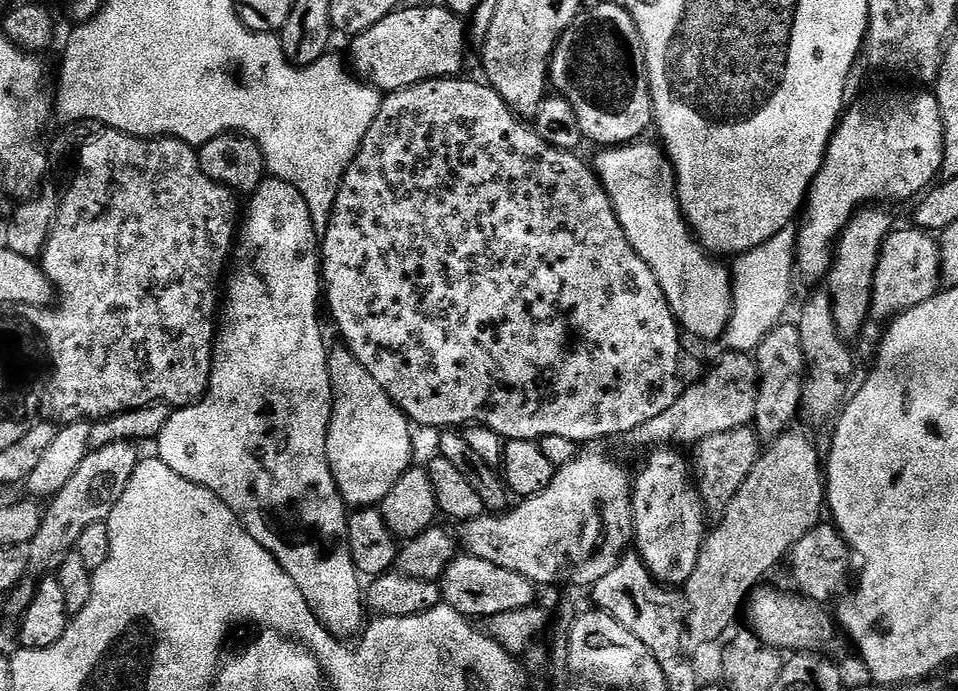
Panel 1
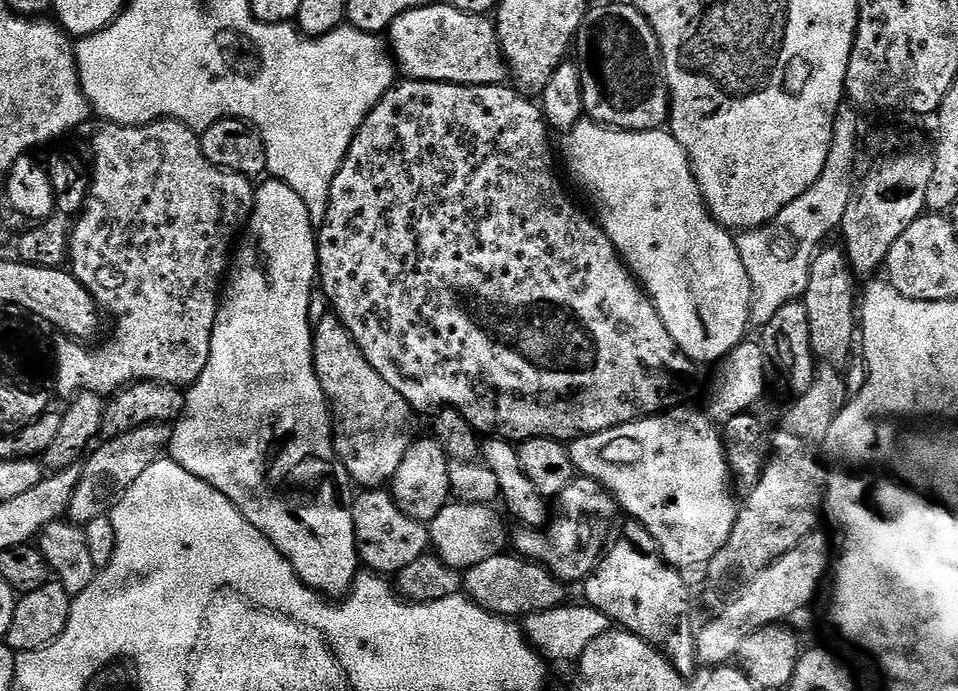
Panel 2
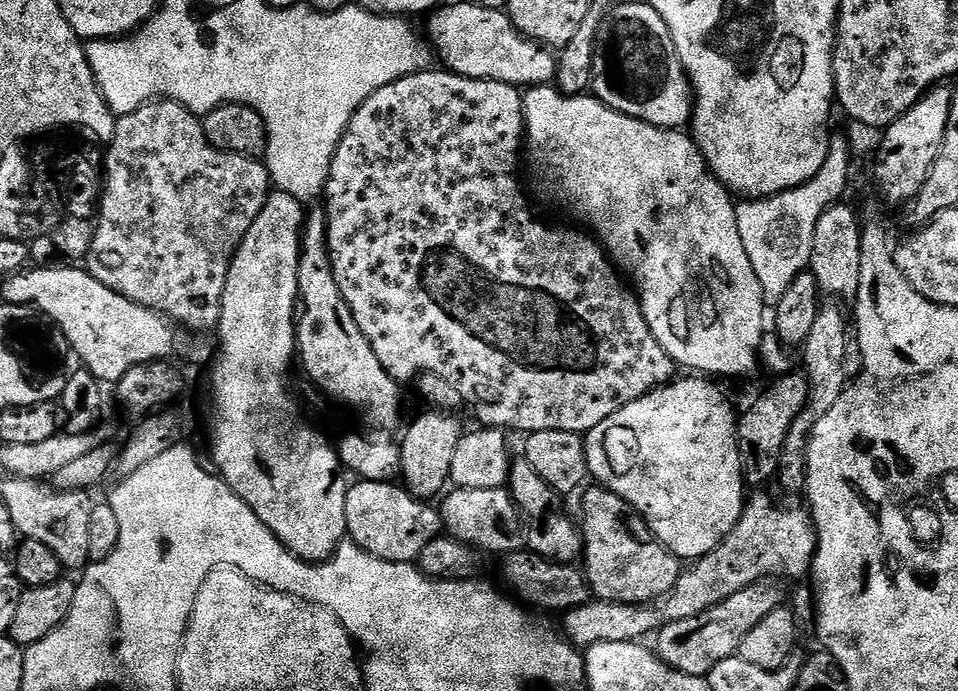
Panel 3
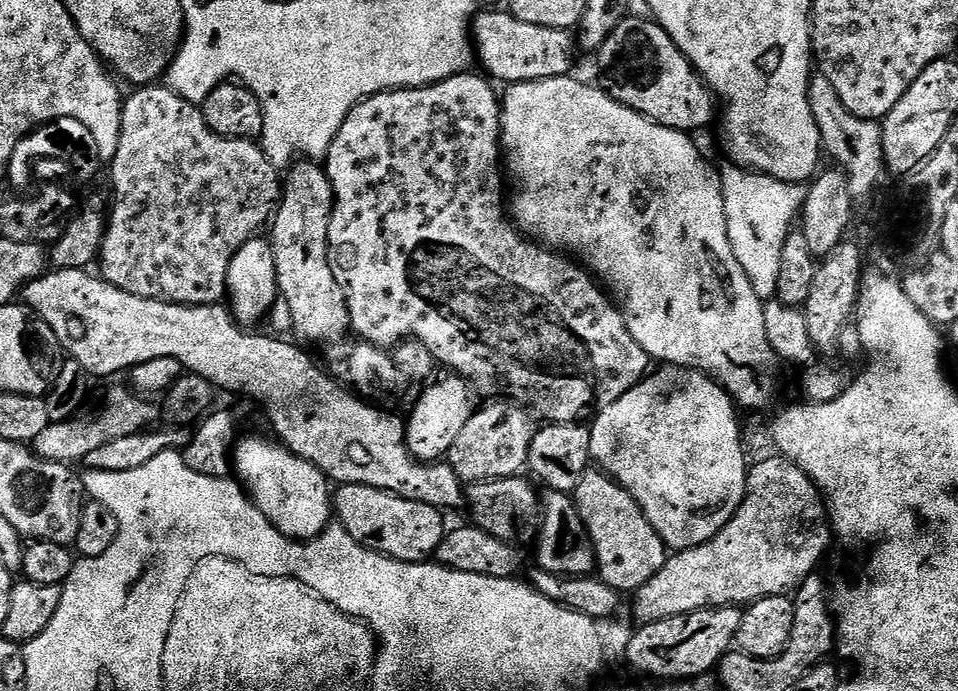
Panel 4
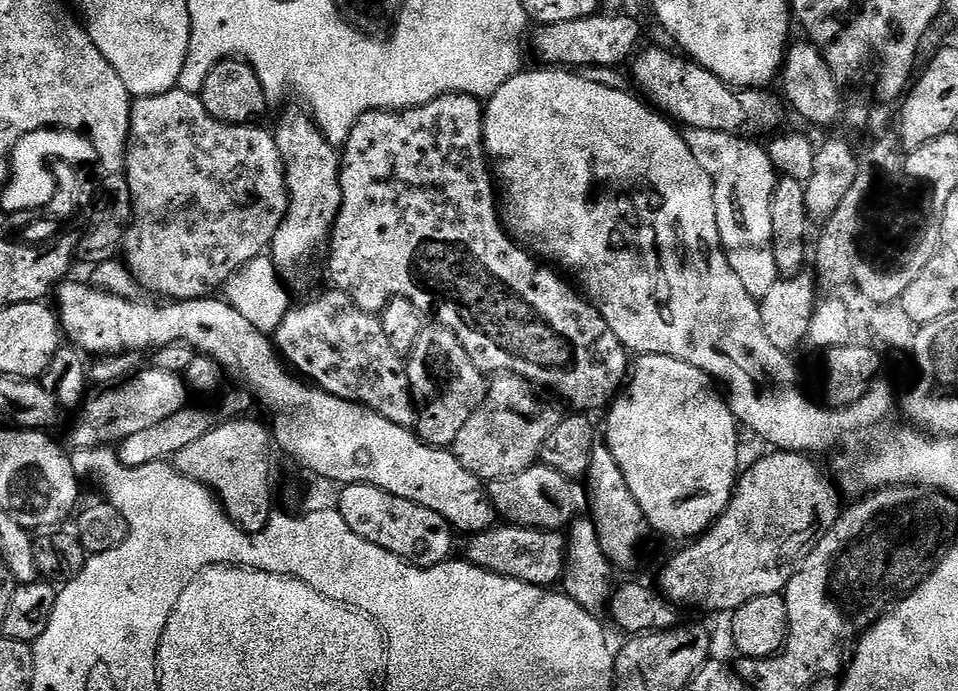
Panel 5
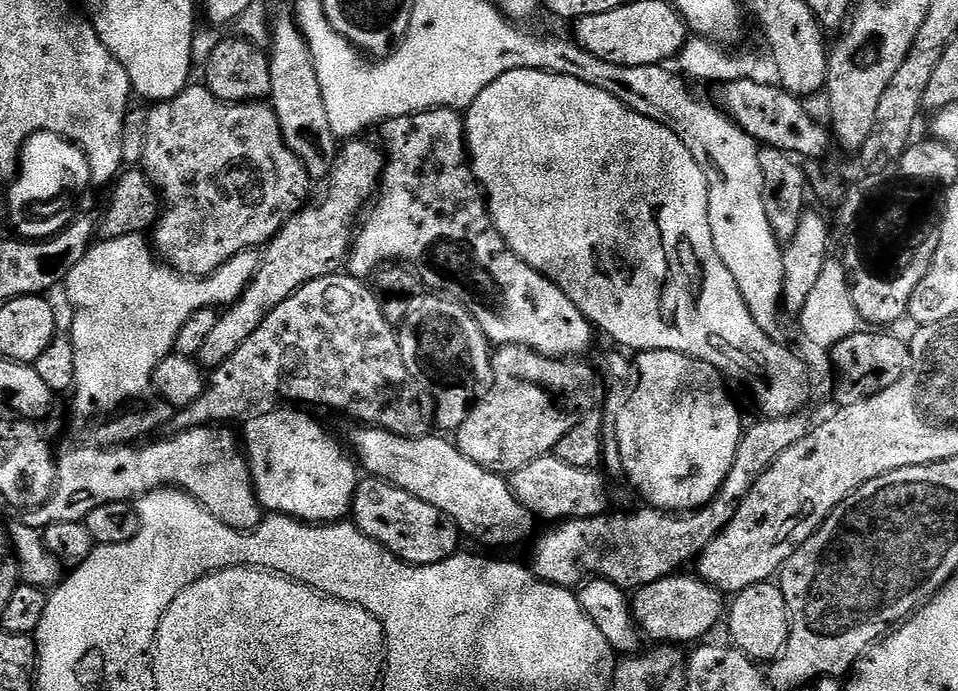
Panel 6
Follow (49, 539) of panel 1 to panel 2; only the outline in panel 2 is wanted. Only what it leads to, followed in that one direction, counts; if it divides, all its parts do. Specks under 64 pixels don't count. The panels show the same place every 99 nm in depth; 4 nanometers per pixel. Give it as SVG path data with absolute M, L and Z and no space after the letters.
M164 422L147 424L121 436L105 439L103 443L101 448L93 447L87 453L80 469L78 486L74 490L74 496L70 498L66 513L67 519L73 524L83 526L94 518L105 515L123 492L138 478L142 478L142 470L165 455L172 443L172 428Z

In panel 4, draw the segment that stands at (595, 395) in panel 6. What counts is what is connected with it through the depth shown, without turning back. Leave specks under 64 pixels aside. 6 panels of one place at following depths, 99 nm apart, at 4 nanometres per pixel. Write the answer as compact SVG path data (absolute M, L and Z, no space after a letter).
M516 402L485 404L488 405L485 408L483 405L470 418L470 422L466 422L462 434L458 434L458 439L454 446L450 446L446 457L446 463L465 485L519 476L525 471L528 462L528 451L534 431L534 423L532 424L531 418L528 417L529 409Z

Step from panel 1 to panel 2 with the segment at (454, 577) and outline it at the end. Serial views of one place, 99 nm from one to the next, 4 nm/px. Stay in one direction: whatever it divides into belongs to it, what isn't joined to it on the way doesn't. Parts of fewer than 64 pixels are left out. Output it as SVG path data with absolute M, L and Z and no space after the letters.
M501 554L469 565L462 576L463 595L479 608L505 618L522 618L531 612L550 610L565 603L565 581L556 579L542 564L534 564L519 554L511 555Z

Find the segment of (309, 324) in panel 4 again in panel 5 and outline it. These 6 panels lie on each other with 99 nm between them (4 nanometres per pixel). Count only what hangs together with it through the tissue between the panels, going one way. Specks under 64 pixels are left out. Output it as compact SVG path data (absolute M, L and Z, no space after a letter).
M296 104L290 105L281 114L280 125L274 128L276 145L284 156L289 200L286 218L282 218L282 226L278 226L272 239L270 255L277 273L284 278L300 276L311 266L316 244L323 245L331 237L342 206L340 152L337 145L324 137L307 107Z

